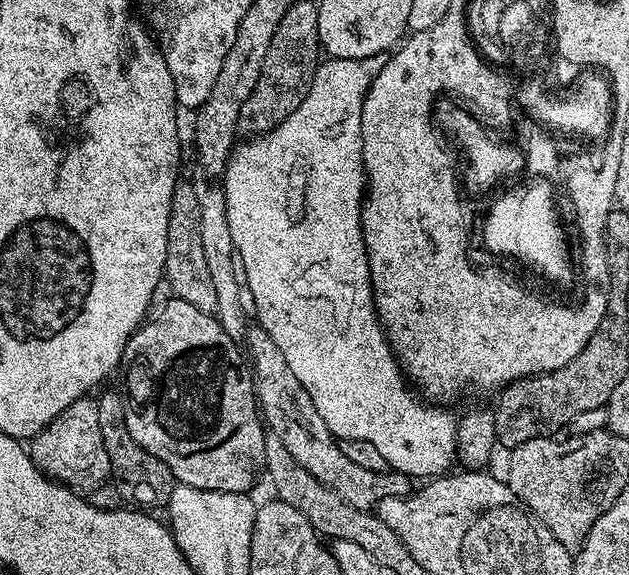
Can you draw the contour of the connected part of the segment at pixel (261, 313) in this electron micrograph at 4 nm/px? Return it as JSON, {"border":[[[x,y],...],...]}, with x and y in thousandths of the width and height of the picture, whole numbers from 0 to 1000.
{"border":[[[615,94],[574,103],[531,103],[517,101],[504,115],[499,141],[493,148],[493,162],[480,169],[480,183],[448,210],[448,217],[434,228],[415,233],[412,238],[396,240],[396,249],[383,247],[370,261],[362,277],[362,292],[353,306],[353,323],[359,343],[359,384],[366,388],[366,412],[372,412],[372,426],[378,445],[380,463],[385,466],[385,485],[391,494],[391,506],[401,511],[401,527],[407,532],[407,548],[412,567],[436,586],[436,600],[442,600],[448,621],[455,621],[455,635],[474,663],[480,663],[480,677],[493,683],[493,697],[499,697],[499,711],[512,732],[518,732],[518,746],[534,758],[536,765],[561,763],[563,767],[588,767],[607,795],[614,795],[618,814],[625,821],[644,830],[655,826],[680,826],[674,830],[698,830],[714,817],[717,805],[727,803],[725,795],[725,737],[712,715],[704,715],[700,704],[688,704],[676,697],[652,671],[636,633],[630,630],[630,617],[617,597],[617,584],[610,581],[610,569],[598,548],[598,525],[591,520],[591,490],[585,461],[585,442],[579,424],[579,400],[572,390],[572,357],[579,351],[582,337],[582,306],[579,303],[579,247],[576,245],[576,183],[585,167],[588,148],[595,134],[614,113]]]}

